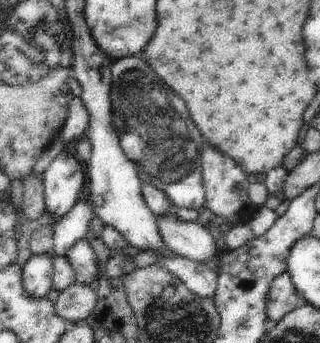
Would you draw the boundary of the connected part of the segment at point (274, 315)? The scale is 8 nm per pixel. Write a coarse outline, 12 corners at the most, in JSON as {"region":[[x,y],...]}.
{"region":[[288,273],[270,289],[267,311],[272,326],[303,303]]}

